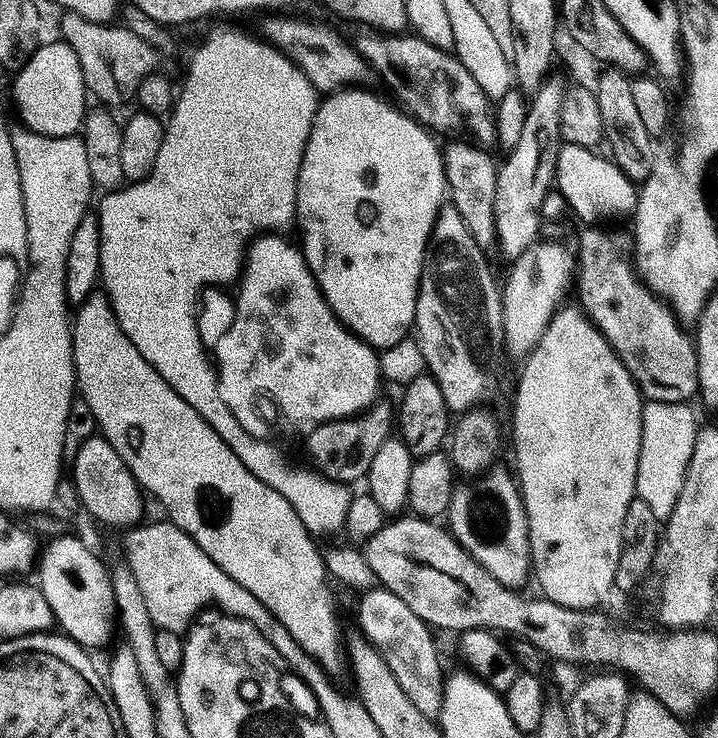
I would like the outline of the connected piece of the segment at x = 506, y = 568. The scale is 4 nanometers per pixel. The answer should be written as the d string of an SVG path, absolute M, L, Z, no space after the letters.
M493 467L475 481L473 488L457 487L446 517L456 541L502 586L524 590L533 575L532 547L524 497L511 471Z

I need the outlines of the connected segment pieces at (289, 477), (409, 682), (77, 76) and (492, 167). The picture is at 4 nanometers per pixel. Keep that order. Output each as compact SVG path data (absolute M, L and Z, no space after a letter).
M224 32L202 45L200 53L193 58L188 81L179 89L176 106L166 124L158 166L154 166L150 178L116 193L107 193L98 215L102 234L101 285L123 332L158 374L166 378L177 394L210 422L226 446L242 458L242 466L246 466L254 478L278 490L278 494L294 506L298 518L302 518L302 526L306 526L313 537L321 538L345 531L349 489L327 480L315 470L303 472L300 468L280 464L280 452L272 442L255 440L242 430L238 418L230 414L220 397L220 377L200 337L198 319L198 305L205 289L235 285L241 279L249 247L256 237L284 234L288 227L296 224L298 178L317 107L316 87L289 56L263 39L251 40L240 32Z
M383 586L365 591L360 600L360 628L365 640L374 645L382 654L386 666L390 666L390 674L398 678L398 686L406 693L406 698L426 714L426 718L439 721L440 711L444 709L444 685L446 671L440 665L440 652L436 649L433 629Z
M63 40L43 43L25 61L26 66L15 77L12 89L20 116L29 131L46 137L77 135L88 115L90 93L82 64L74 48Z
M472 142L467 143L452 144L443 149L450 204L462 214L462 218L466 218L466 226L470 226L474 242L478 242L480 248L492 250L496 248L494 202L498 198L498 164L484 153L487 151L483 147Z

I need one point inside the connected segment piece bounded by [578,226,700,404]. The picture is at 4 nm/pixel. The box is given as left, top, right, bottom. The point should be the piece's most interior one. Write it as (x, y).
(644, 332)

